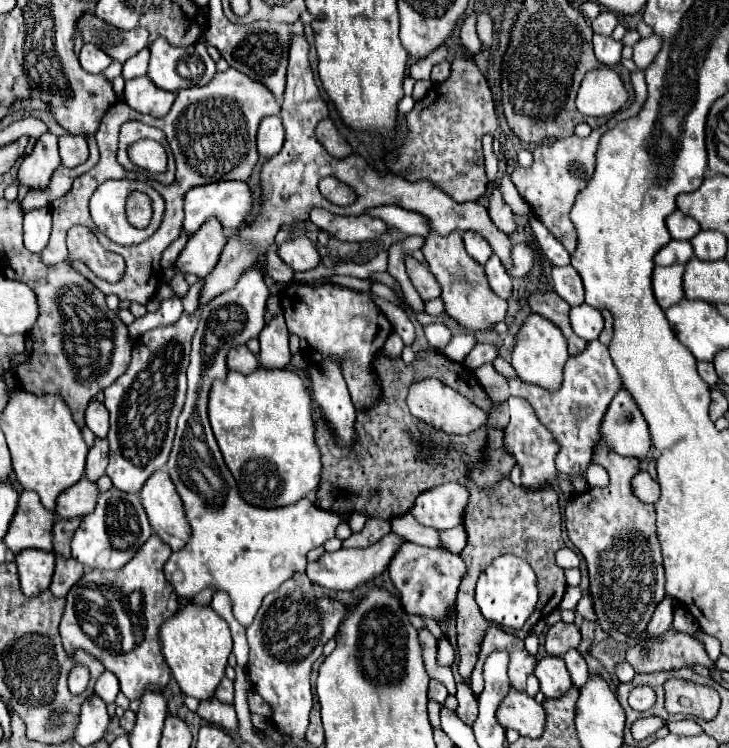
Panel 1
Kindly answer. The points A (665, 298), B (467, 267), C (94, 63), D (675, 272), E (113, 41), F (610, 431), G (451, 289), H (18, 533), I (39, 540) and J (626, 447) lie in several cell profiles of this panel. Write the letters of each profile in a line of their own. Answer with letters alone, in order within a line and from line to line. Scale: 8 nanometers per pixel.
A D
B G
C
E
F J
H I

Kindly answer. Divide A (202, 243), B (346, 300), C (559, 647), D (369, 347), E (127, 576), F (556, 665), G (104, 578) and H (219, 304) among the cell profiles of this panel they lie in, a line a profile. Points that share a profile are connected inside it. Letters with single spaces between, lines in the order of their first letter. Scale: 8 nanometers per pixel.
A
B D
C
E G
F
H

